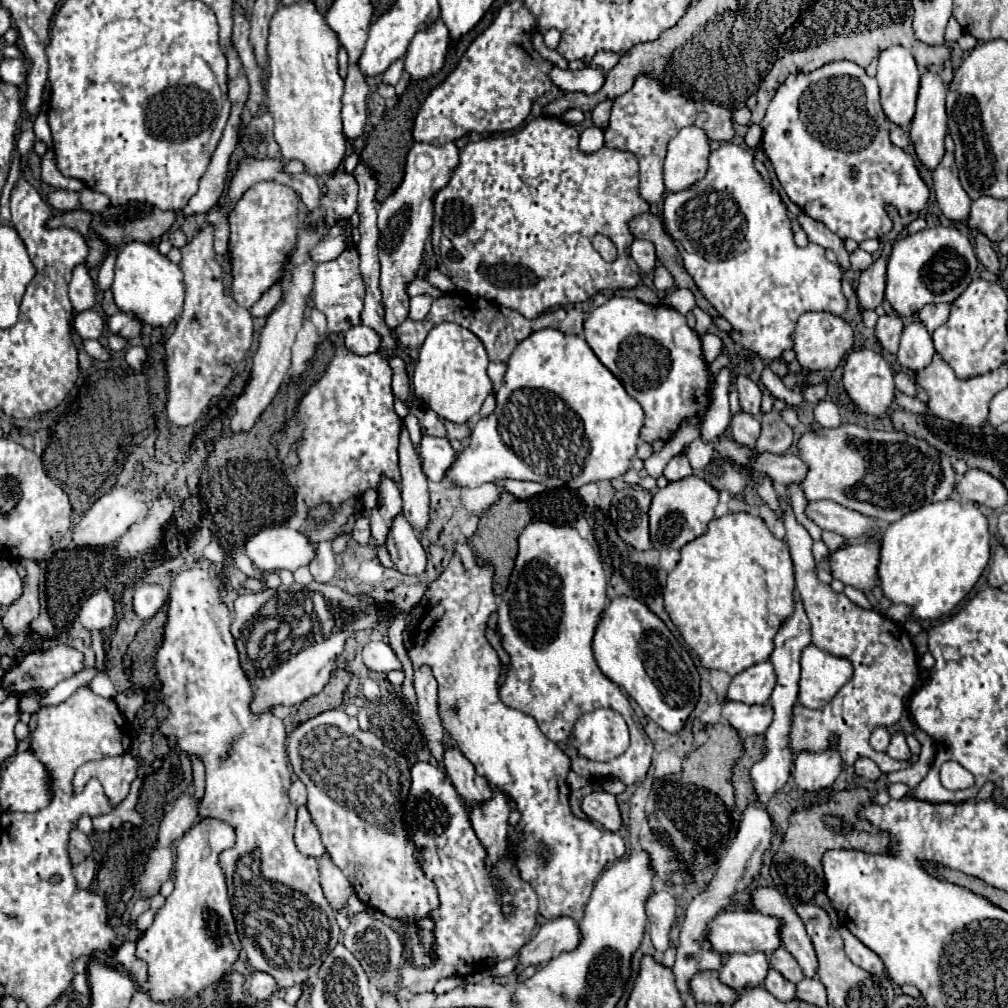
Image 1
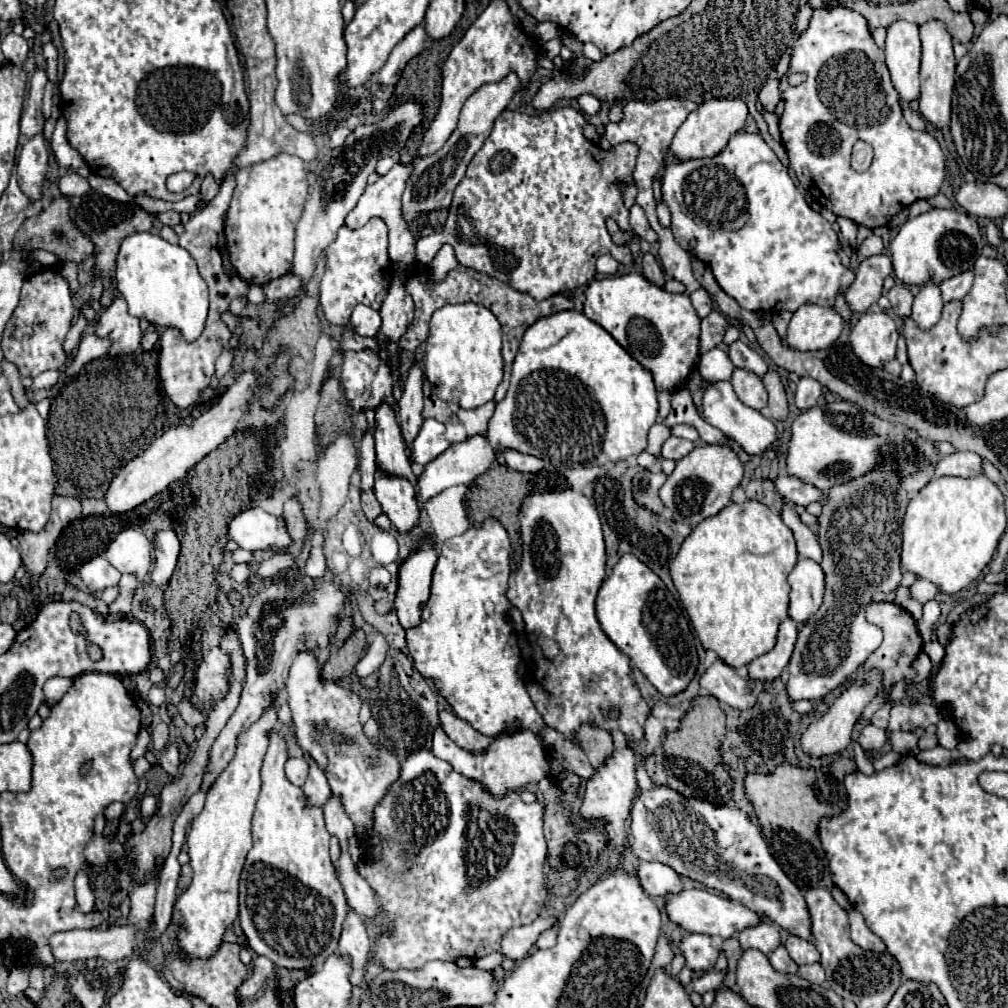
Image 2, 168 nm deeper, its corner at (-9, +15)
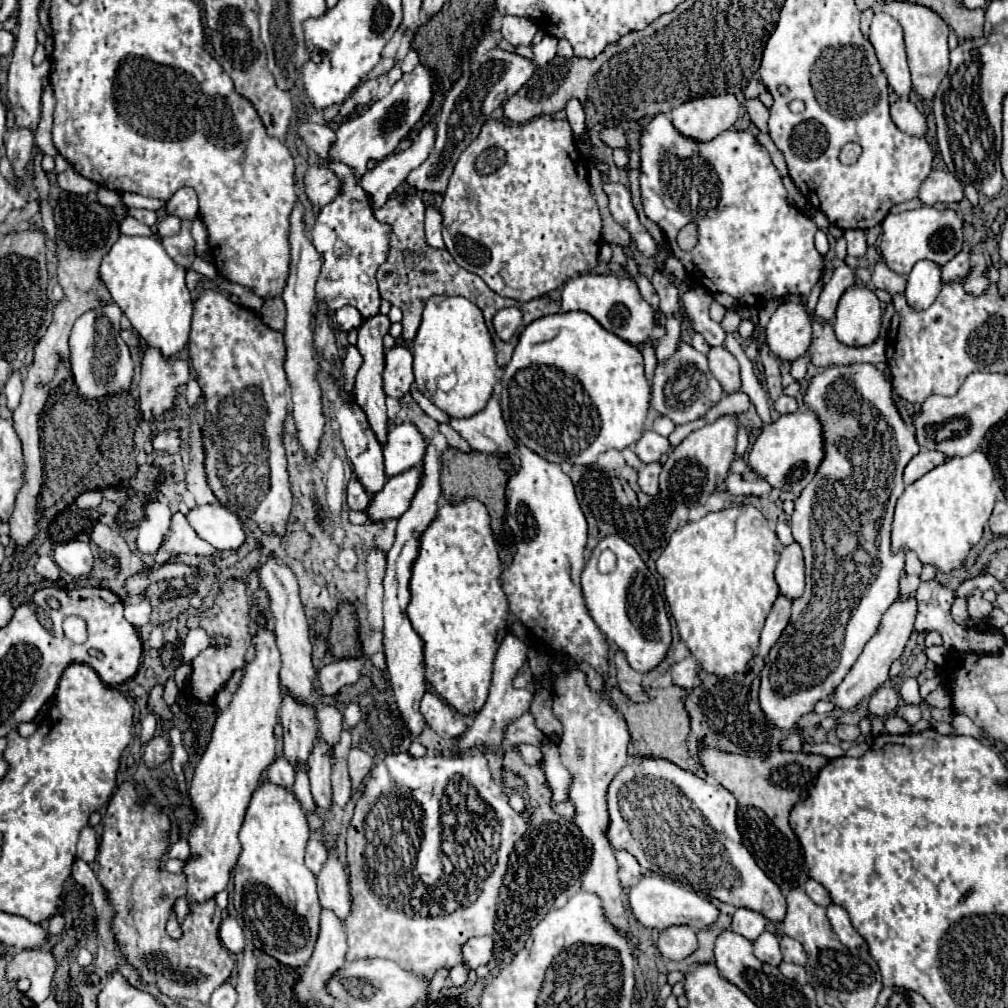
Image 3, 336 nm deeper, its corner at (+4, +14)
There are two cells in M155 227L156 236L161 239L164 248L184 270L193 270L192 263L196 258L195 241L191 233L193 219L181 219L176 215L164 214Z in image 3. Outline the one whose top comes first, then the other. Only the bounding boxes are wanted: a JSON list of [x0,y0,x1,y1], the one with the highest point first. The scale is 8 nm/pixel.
[[155,214,181,238],[160,219,196,271]]

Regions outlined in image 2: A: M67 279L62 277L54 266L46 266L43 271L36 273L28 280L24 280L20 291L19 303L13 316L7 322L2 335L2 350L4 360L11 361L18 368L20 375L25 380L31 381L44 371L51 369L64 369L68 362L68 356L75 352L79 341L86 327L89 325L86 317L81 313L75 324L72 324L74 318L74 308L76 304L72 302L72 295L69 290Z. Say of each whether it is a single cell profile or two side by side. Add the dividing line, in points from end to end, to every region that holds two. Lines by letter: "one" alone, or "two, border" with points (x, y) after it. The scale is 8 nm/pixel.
A: two, border (72, 324), (62, 341), (62, 348), (67, 356)

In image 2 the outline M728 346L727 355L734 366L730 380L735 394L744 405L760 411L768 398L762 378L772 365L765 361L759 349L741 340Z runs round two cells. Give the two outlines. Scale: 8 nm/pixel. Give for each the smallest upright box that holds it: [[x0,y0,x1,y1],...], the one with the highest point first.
[[727,340,772,378],[731,368,768,411]]

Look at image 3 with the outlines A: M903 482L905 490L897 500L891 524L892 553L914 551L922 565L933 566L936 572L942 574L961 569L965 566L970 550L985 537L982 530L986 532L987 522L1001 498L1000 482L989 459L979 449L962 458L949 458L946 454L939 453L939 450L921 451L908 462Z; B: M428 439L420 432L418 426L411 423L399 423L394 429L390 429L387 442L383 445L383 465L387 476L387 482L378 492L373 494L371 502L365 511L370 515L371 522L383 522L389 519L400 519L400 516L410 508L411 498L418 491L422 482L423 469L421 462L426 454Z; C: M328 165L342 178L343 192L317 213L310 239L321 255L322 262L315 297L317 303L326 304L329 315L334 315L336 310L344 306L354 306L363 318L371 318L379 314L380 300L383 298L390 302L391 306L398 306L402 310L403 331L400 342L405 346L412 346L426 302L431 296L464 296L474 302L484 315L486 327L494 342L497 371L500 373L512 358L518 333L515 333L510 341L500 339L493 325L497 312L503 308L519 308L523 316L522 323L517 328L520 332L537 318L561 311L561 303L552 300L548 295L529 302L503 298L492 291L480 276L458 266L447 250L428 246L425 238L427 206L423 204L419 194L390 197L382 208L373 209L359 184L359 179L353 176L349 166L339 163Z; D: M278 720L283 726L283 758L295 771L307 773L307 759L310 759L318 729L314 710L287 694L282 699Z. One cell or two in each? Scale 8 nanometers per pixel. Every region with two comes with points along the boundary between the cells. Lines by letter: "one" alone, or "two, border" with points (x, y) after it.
A: two, border (949, 458), (927, 472), (905, 487)
B: two, border (420, 465), (413, 465), (387, 479)
C: two, border (375, 209), (373, 215), (390, 229), (388, 252), (375, 273), (381, 297)
D: one

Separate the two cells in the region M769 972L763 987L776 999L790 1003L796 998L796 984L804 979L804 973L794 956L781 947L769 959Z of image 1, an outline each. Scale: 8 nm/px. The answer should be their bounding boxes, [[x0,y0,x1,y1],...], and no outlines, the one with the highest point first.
[[769,947,805,984],[763,968,796,1003]]

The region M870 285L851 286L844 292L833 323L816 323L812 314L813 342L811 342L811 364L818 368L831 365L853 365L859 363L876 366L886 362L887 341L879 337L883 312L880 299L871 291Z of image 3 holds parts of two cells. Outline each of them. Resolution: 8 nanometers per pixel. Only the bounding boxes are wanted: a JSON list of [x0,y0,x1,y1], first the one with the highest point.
[[832,285,883,348],[811,314,887,368]]

